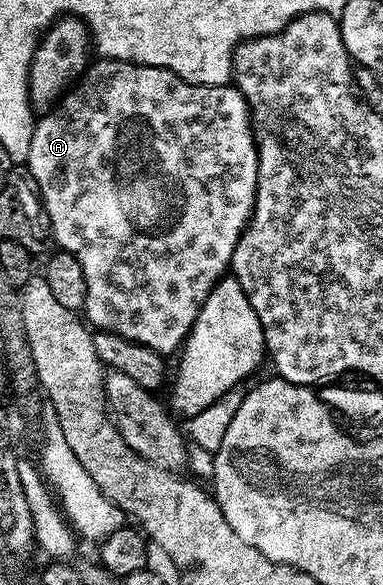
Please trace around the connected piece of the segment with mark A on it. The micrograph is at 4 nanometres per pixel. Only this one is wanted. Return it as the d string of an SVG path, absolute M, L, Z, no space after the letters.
M116 58L98 61L92 61L78 81L51 107L51 111L36 121L25 166L26 169L31 169L30 181L42 201L43 209L47 211L47 221L58 249L68 250L70 254L77 256L81 272L85 272L86 321L95 330L108 330L117 336L125 336L164 356L170 356L171 353L174 355L187 341L187 333L193 328L209 292L228 273L239 238L251 220L257 192L259 159L251 109L247 107L246 100L234 84L198 86L181 80L176 74L160 66L142 66Z

